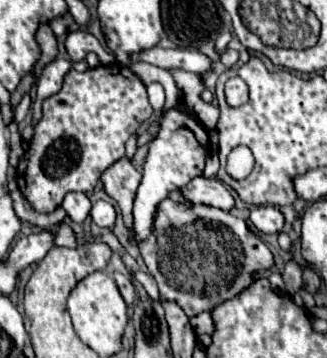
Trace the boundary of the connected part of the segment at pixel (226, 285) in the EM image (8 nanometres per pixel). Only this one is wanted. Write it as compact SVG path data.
M171 199L161 201L153 233L137 245L149 273L159 285L159 299L177 303L187 317L203 311L211 313L221 301L233 299L259 273L273 267L273 253L249 231L243 219L207 205L189 205Z

